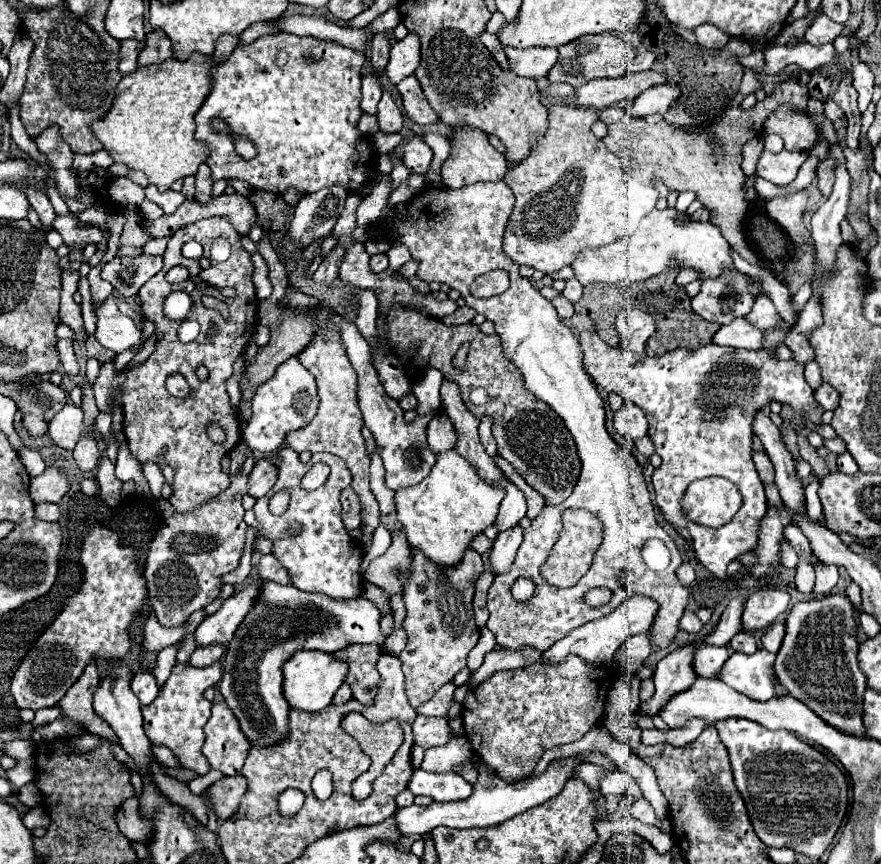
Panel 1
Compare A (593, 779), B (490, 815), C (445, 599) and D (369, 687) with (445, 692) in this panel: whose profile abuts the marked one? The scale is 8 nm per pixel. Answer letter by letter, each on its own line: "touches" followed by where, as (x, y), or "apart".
A: apart
B: apart
C: touches (434, 694)
D: apart

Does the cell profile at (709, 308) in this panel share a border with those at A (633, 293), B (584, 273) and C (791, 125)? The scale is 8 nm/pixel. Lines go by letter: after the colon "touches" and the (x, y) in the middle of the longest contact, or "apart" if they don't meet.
A: touches (701, 316)
B: touches (719, 274)
C: apart

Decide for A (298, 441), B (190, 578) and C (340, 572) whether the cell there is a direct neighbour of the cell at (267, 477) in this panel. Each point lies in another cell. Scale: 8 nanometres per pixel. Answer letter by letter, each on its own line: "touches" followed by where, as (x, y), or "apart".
A: apart
B: touches (247, 483)
C: touches (274, 481)

